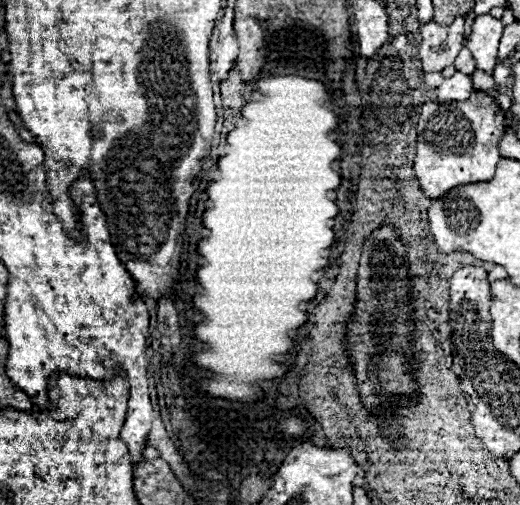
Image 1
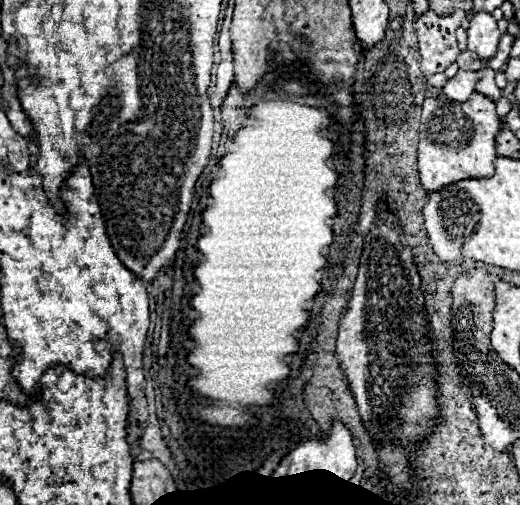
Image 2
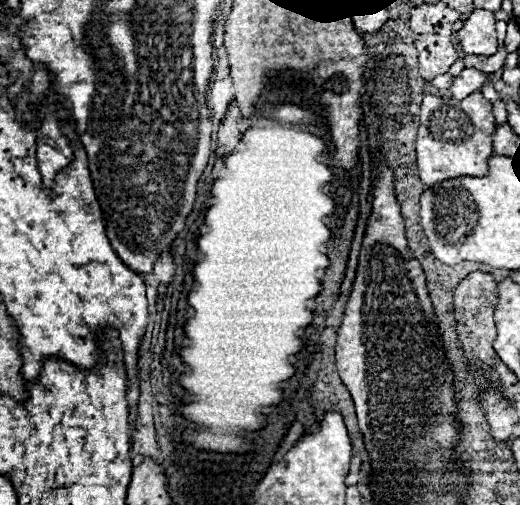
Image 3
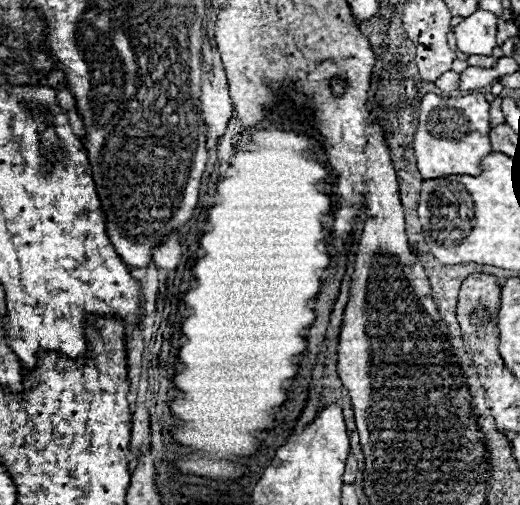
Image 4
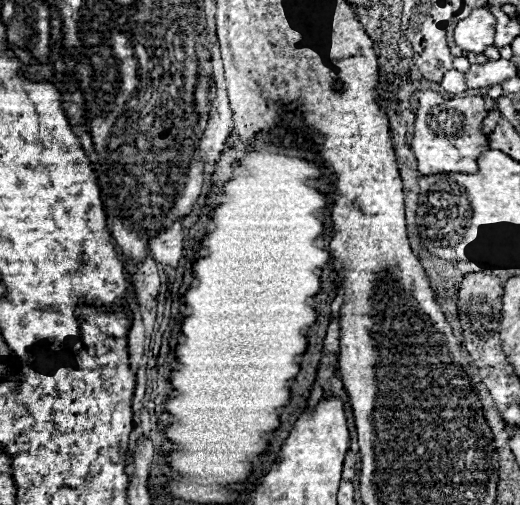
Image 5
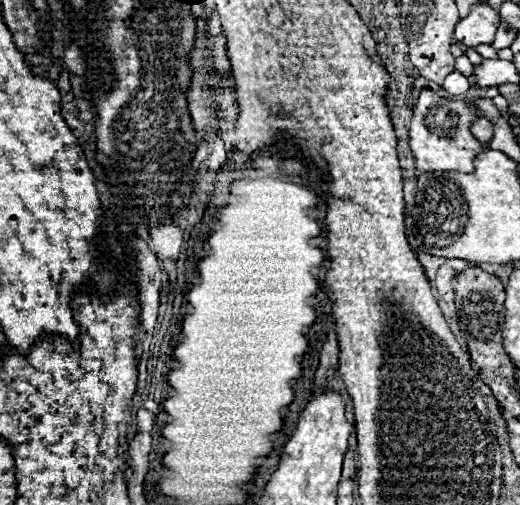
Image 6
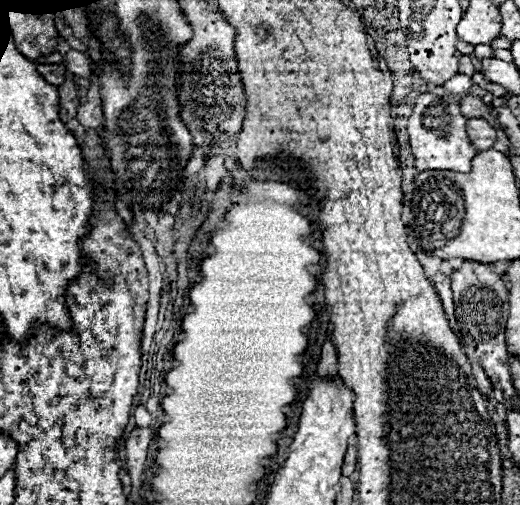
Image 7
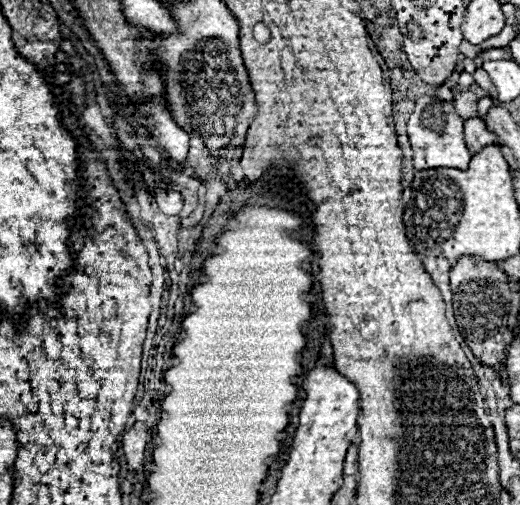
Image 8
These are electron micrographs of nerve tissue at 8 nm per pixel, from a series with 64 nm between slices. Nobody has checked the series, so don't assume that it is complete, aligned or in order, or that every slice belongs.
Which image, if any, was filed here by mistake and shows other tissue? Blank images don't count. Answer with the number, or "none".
none

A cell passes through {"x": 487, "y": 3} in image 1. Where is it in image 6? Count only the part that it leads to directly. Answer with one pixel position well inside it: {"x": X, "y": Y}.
{"x": 504, "y": 38}

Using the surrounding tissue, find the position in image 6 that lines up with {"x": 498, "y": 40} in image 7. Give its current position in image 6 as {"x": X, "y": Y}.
{"x": 498, "y": 40}

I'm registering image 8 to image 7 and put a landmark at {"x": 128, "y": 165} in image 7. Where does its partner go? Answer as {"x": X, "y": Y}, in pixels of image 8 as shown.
{"x": 128, "y": 165}

